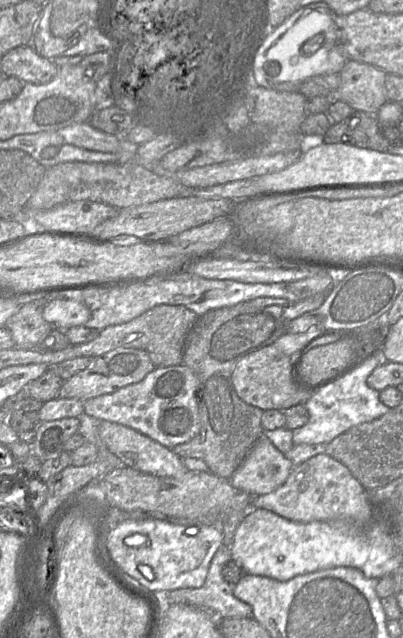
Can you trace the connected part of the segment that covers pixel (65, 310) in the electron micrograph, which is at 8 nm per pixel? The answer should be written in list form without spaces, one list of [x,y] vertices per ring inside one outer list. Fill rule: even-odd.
[[[54,299],[43,310],[43,318],[54,329],[62,330],[84,326],[90,315],[90,309],[83,302],[73,299]]]

